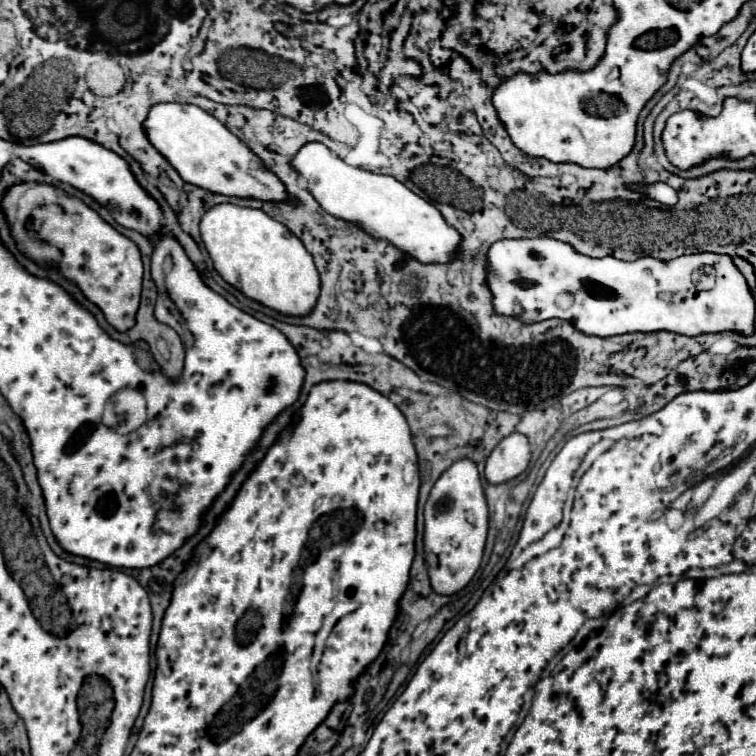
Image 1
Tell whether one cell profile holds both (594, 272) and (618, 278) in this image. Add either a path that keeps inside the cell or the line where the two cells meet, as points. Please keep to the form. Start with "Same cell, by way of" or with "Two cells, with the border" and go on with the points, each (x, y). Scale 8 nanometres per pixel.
Same cell, by way of (606, 275)

